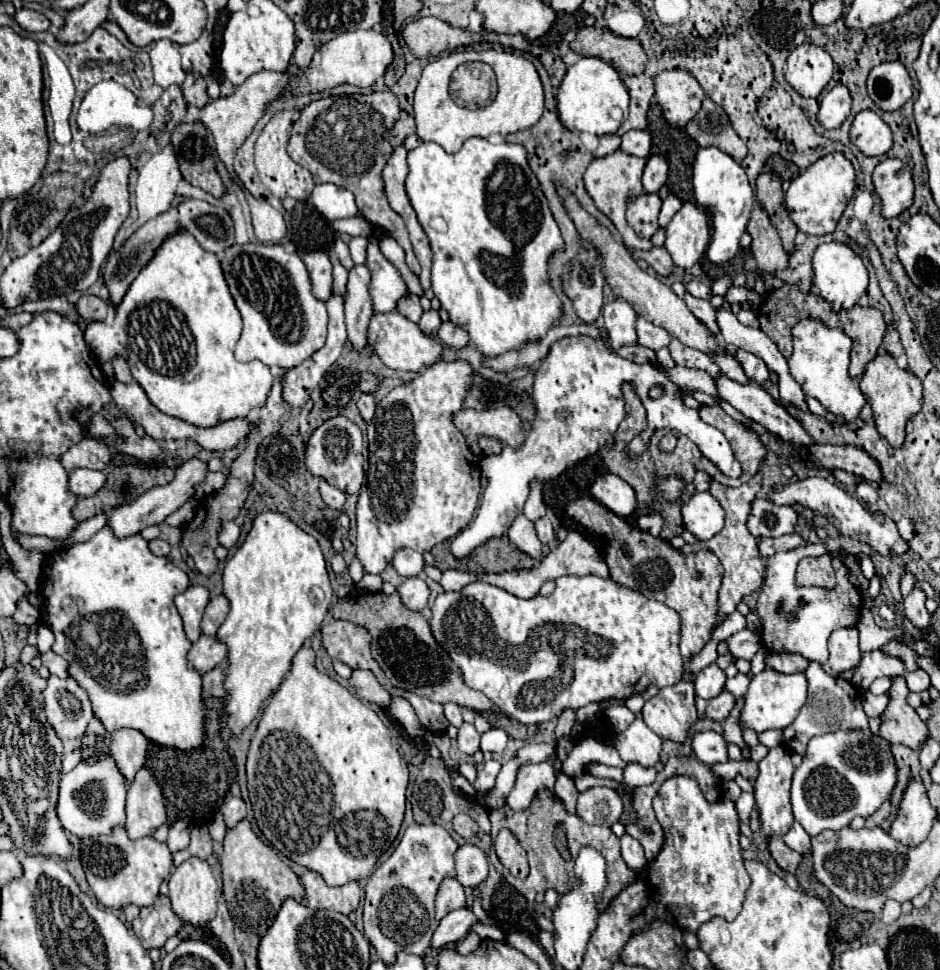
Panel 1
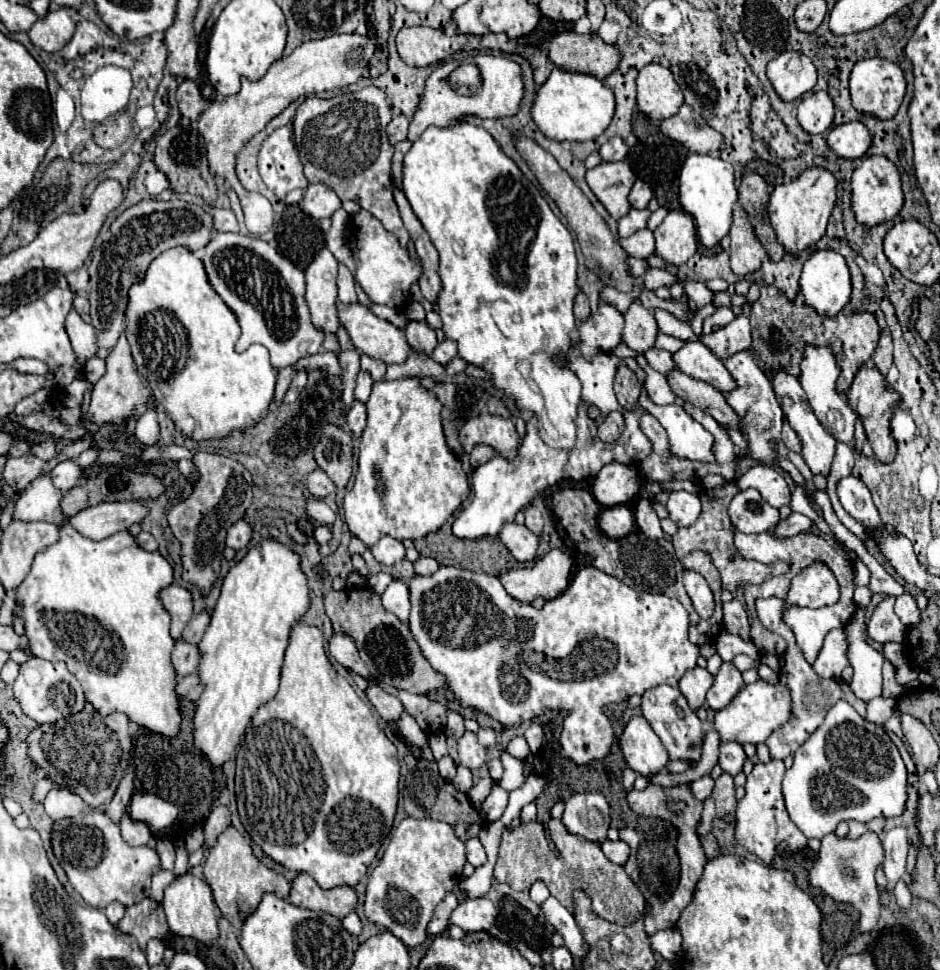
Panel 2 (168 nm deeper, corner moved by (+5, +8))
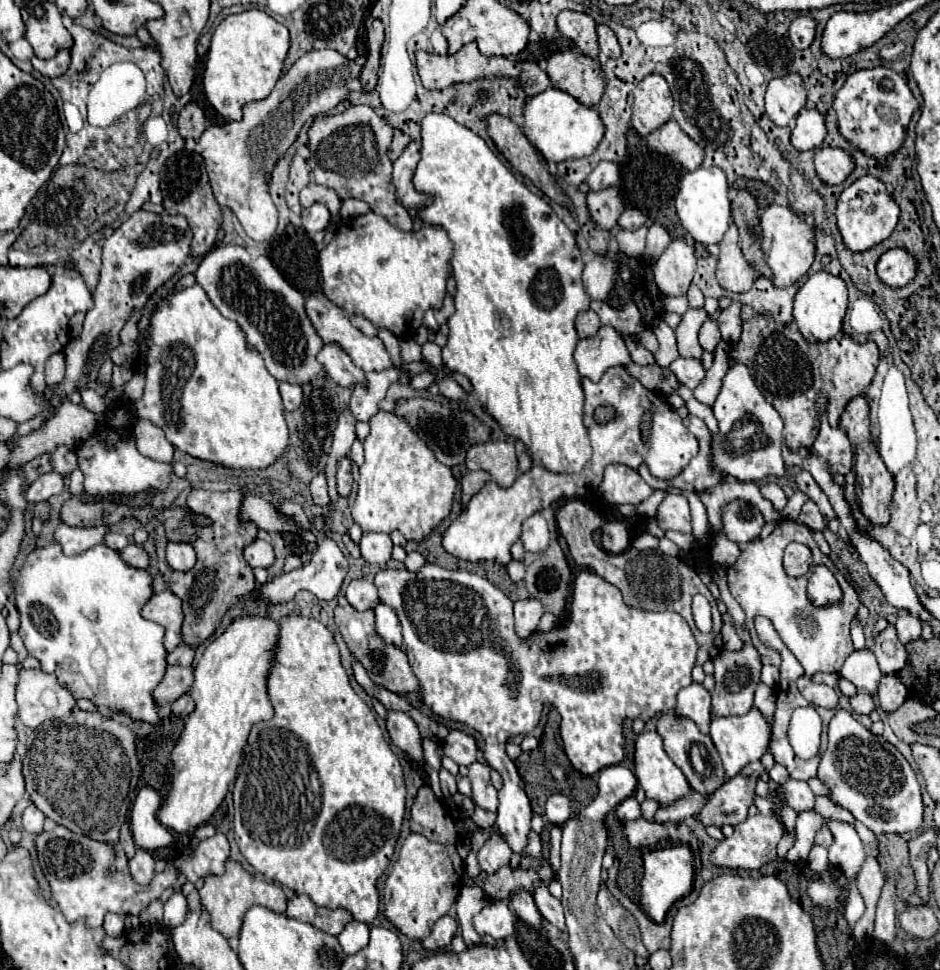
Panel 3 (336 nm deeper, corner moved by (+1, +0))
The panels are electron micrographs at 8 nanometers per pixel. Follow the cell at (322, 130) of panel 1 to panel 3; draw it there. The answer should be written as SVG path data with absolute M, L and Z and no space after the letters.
M352 105L344 113L338 115L318 115L308 129L308 165L314 177L314 183L330 187L338 193L338 197L344 199L362 199L370 205L370 209L384 217L390 225L398 227L400 231L412 231L412 219L408 211L402 207L402 203L396 199L396 187L392 183L392 161L388 159L388 147L392 141L392 127L380 117L370 105Z

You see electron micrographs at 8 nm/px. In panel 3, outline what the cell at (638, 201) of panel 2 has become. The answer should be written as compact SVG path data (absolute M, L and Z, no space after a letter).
M628 207L628 209L622 213L618 225L620 225L620 227L626 227L626 229L636 229L636 227L644 225L646 219L648 219L648 215L646 215L644 211L634 209L634 207Z

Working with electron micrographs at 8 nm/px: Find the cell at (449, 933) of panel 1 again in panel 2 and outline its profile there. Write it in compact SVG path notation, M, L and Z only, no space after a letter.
M464 899L450 917L452 925L462 927L462 931L490 931L498 917L498 905L490 899Z

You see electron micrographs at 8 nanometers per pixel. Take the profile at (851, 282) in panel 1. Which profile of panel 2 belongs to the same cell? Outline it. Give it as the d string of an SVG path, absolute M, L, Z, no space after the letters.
M816 251L812 253L802 269L800 275L800 295L804 297L804 303L810 305L818 315L826 315L826 317L836 317L844 305L850 301L850 271L848 265L844 261L842 255L838 255L836 251Z

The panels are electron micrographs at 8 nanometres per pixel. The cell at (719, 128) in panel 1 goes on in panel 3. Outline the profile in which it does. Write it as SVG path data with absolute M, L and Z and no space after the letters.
M674 119L670 123L658 127L656 131L652 131L646 137L646 143L650 145L650 149L654 149L658 153L674 157L676 161L682 163L682 167L686 167L690 171L700 167L706 157L702 145L696 143L694 139L690 139Z

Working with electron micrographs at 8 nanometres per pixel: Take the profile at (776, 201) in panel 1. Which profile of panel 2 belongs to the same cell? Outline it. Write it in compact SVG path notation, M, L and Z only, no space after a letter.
M752 171L746 173L738 187L738 203L748 213L748 221L754 227L758 241L770 255L770 261L778 263L784 257L784 247L776 241L774 229L770 225L768 211L766 211L768 199L770 199L770 193L768 193L766 181L758 173L752 173Z

